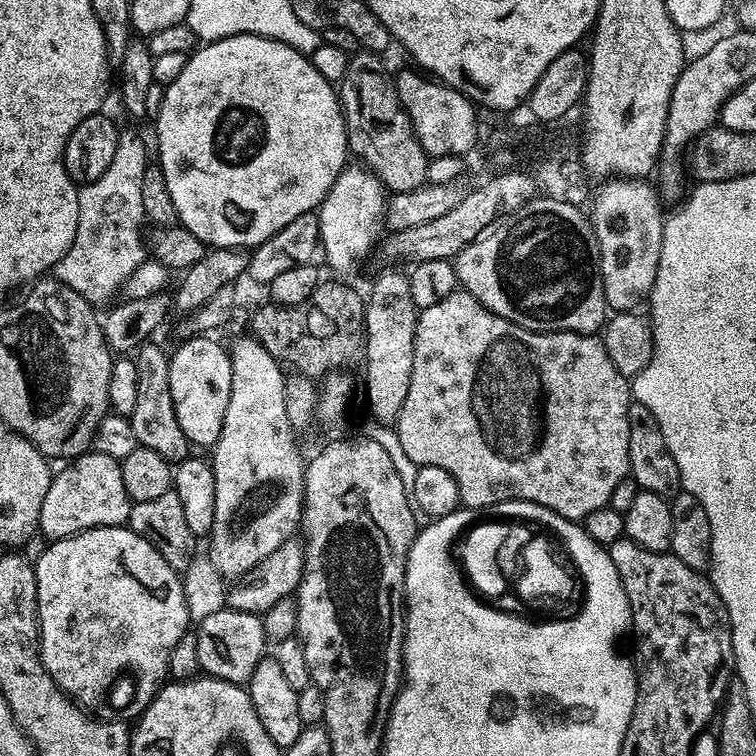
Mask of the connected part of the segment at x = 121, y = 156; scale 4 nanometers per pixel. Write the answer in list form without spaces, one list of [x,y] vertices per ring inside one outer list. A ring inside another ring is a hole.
[[[121,131],[118,138],[118,150],[114,150],[114,162],[106,166],[106,174],[94,182],[83,185],[78,191],[78,230],[74,234],[74,242],[70,250],[56,264],[55,279],[78,290],[82,298],[86,298],[94,306],[107,305],[116,291],[125,287],[128,279],[146,259],[144,253],[144,232],[146,219],[142,208],[142,180],[144,169],[149,166],[148,148],[144,140],[136,132]]]

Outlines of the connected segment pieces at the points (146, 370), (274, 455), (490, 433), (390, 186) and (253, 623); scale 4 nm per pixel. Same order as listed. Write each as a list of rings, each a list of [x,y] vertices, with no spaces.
[[[145,342],[135,349],[134,359],[138,370],[138,399],[130,417],[139,447],[155,450],[169,462],[187,460],[190,445],[182,426],[178,426],[178,414],[174,414],[174,398],[170,398],[170,359],[169,353],[163,352],[153,342]]]
[[[245,334],[237,338],[233,344],[230,344],[230,355],[232,358],[232,381],[230,382],[230,402],[226,406],[226,414],[222,422],[222,430],[220,436],[216,439],[214,447],[211,449],[210,463],[214,470],[214,526],[208,531],[206,543],[206,555],[212,560],[212,564],[220,572],[224,578],[239,578],[245,576],[251,568],[256,568],[270,554],[274,554],[274,550],[278,550],[278,546],[282,546],[282,542],[293,539],[295,530],[302,520],[304,511],[304,469],[306,467],[305,457],[300,457],[302,453],[301,445],[298,443],[297,433],[290,426],[290,418],[286,418],[286,394],[284,393],[284,381],[286,379],[285,369],[270,354],[270,350],[266,350],[266,346],[262,346],[256,341],[255,336]]]
[[[457,290],[451,292],[446,298],[442,298],[442,302],[434,302],[434,306],[426,306],[419,309],[416,318],[416,337],[414,338],[414,366],[410,374],[410,391],[406,394],[406,402],[402,402],[402,410],[398,414],[394,429],[398,438],[401,440],[402,448],[406,450],[406,457],[413,460],[416,465],[425,464],[426,466],[438,466],[441,470],[446,470],[450,474],[450,478],[454,478],[454,482],[458,482],[458,494],[460,495],[460,503],[469,510],[475,508],[484,508],[491,510],[496,504],[507,505],[509,502],[534,502],[538,506],[546,506],[550,510],[554,510],[558,514],[562,514],[562,518],[567,520],[575,520],[577,522],[584,521],[587,516],[594,514],[594,510],[609,507],[608,499],[614,490],[614,486],[618,486],[618,482],[622,482],[624,477],[629,475],[628,467],[628,451],[630,450],[630,422],[628,421],[628,406],[630,403],[630,380],[618,372],[614,362],[610,360],[606,352],[606,346],[603,344],[601,337],[596,334],[587,332],[531,332],[522,326],[518,326],[514,322],[510,322],[506,318],[502,318],[498,314],[494,314],[486,306],[482,306],[482,302],[478,302],[471,296],[469,292]]]
[[[357,51],[349,59],[346,74],[338,82],[340,110],[344,113],[344,125],[348,131],[348,147],[351,155],[355,159],[356,156],[360,159],[357,161],[363,162],[376,173],[389,193],[418,190],[418,186],[422,186],[427,181],[430,157],[427,152],[422,150],[422,146],[414,134],[414,126],[410,122],[408,111],[404,109],[404,103],[400,101],[393,73],[391,71],[388,73],[380,60],[383,59],[375,52]]]
[[[225,606],[198,624],[198,662],[201,669],[215,680],[247,685],[266,656],[266,637],[262,619],[254,612],[239,612]]]

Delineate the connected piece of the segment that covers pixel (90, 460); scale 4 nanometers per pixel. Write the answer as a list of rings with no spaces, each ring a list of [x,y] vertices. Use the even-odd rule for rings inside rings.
[[[89,450],[84,455],[65,463],[61,468],[64,469],[53,475],[50,490],[46,490],[46,502],[42,502],[39,531],[46,535],[49,541],[65,540],[67,536],[74,536],[77,532],[84,532],[88,528],[114,528],[127,525],[133,503],[126,494],[126,485],[122,482],[119,460],[95,450]]]

